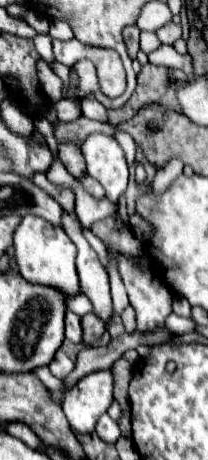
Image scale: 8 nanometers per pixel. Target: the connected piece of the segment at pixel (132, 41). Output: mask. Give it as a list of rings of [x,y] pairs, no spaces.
[[[126,26],[122,34],[124,34],[124,42],[128,46],[128,54],[132,58],[136,58],[136,52],[138,52],[138,34],[140,34],[138,26]]]

